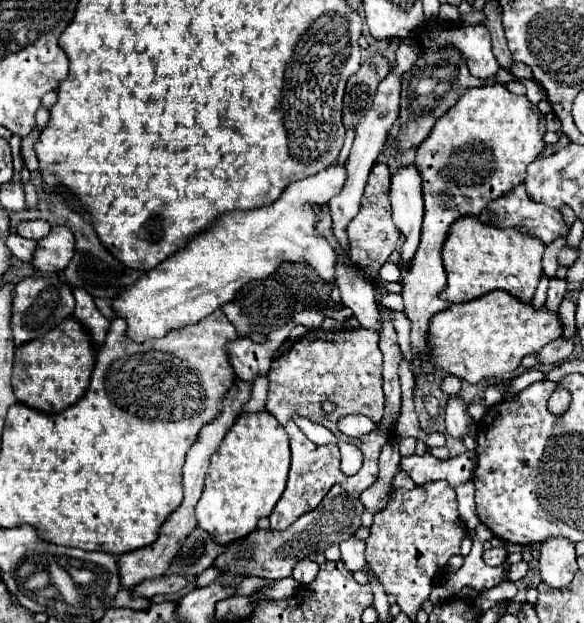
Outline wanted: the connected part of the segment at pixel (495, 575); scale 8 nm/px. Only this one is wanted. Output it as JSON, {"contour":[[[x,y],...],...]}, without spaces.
{"contour":[[[480,524],[476,528],[476,542],[472,546],[472,552],[464,558],[464,564],[458,572],[452,572],[446,576],[444,580],[444,588],[448,588],[450,592],[456,592],[458,588],[474,588],[478,592],[486,592],[494,586],[498,586],[502,582],[502,570],[504,570],[504,564],[506,564],[507,559],[498,566],[498,568],[490,568],[484,564],[482,560],[482,542],[486,540],[492,540],[492,532]]]}

